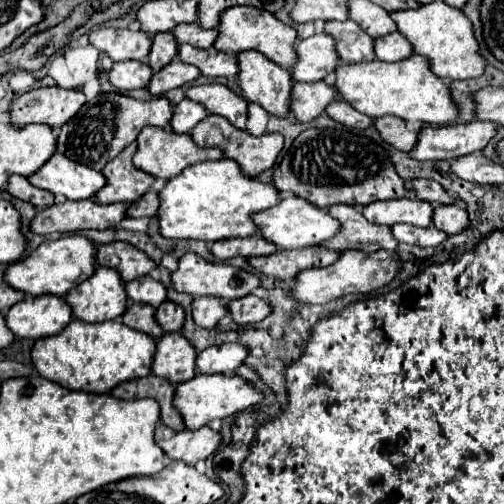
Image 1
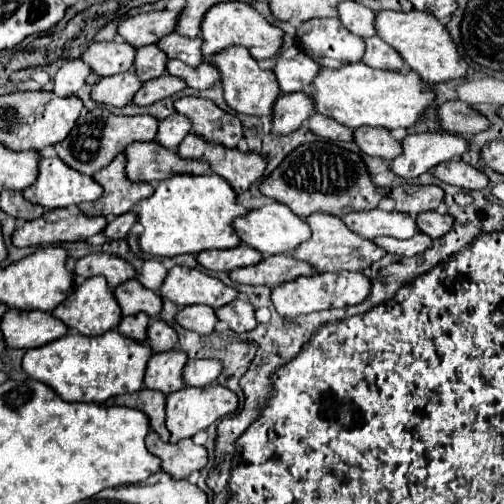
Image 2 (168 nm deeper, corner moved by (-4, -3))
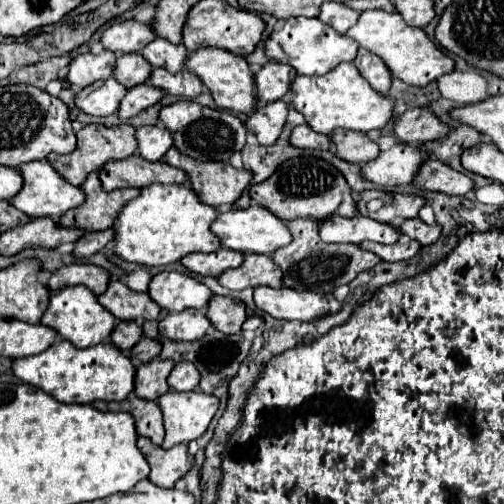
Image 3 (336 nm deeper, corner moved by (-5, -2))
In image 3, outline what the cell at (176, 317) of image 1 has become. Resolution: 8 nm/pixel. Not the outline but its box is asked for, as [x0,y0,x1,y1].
[131,337,161,363]

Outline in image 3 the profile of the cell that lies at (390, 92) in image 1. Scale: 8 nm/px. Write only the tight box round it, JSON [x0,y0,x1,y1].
[291,63,395,133]

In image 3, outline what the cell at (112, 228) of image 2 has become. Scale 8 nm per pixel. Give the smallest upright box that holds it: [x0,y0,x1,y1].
[73,227,113,259]

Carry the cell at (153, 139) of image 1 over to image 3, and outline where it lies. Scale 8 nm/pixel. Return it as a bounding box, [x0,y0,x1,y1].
[99,155,189,191]

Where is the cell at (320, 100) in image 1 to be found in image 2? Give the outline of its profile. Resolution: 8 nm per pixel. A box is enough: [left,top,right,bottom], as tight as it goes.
[272,92,312,134]

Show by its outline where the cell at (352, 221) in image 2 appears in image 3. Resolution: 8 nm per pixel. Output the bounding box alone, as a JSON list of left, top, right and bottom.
[319,215,401,243]

